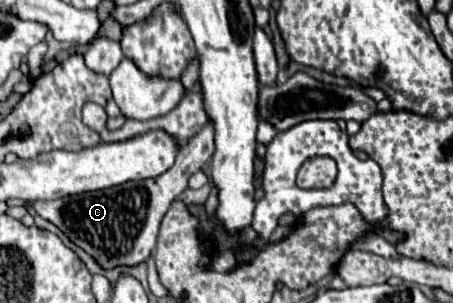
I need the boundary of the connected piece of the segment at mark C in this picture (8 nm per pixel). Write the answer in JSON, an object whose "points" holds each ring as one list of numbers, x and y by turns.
{"points":[[209,122,199,134,195,134,187,146,177,154,175,164,157,178,147,178,139,182,125,182,121,186,73,194,49,202,33,202,35,212,53,222,61,232,79,248,83,248,101,268,111,270,117,266,139,266,143,264,151,250,155,248,157,232,161,220,173,200,187,188,189,176,199,172,215,150,213,142,213,122]]}

